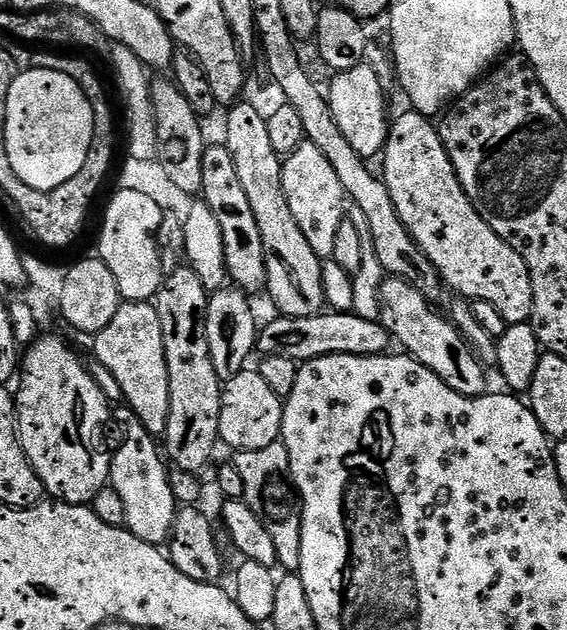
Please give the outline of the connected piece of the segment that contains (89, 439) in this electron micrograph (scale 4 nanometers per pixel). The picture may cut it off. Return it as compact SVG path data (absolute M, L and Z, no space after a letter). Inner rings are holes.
M43 334L34 340L25 348L24 354L20 359L20 378L17 380L18 391L16 387L16 414L18 417L18 439L22 442L24 453L28 457L30 464L36 469L36 473L40 477L42 486L47 496L53 497L55 500L63 503L76 503L79 505L93 504L96 493L100 493L105 489L110 481L110 461L112 458L111 448L106 448L106 422L110 419L110 411L112 404L104 397L104 393L100 389L100 385L96 385L96 381L90 375L90 368L84 362L78 360L78 355L65 343L62 339L57 339L54 335Z

